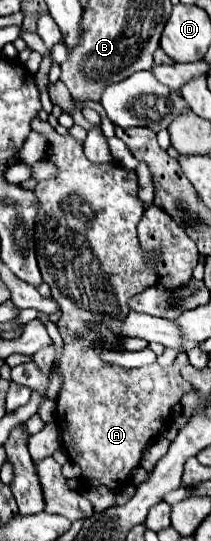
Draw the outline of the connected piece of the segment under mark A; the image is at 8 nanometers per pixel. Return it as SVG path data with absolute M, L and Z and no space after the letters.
M34 120L32 130L42 132L48 142L54 146L50 160L60 168L58 178L38 182L34 194L42 204L42 212L38 214L36 224L36 258L42 272L44 282L52 288L52 298L62 308L62 318L58 320L58 330L64 340L62 356L52 364L52 372L58 372L62 378L62 386L58 392L58 410L56 422L62 432L62 444L68 452L68 458L78 464L81 477L90 486L106 486L116 490L128 482L130 472L138 466L142 452L150 442L154 442L164 426L170 424L172 408L180 402L180 398L190 392L190 384L180 376L180 366L186 364L186 354L178 354L172 366L162 368L142 366L142 368L122 368L102 360L102 352L124 352L120 342L122 334L110 332L106 326L108 320L124 320L132 310L128 300L142 290L158 284L156 264L160 256L154 250L144 250L138 240L136 226L144 214L144 204L138 200L138 180L134 170L126 170L120 164L94 164L84 156L82 142L72 136L60 136L48 122Z

